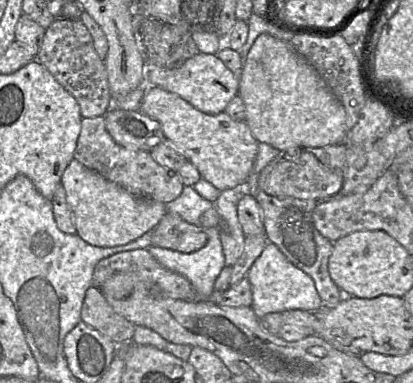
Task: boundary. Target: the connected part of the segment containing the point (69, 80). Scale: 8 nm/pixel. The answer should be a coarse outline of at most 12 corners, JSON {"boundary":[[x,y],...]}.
{"boundary":[[55,17],[36,59],[82,118],[112,107],[104,60],[80,19]]}

